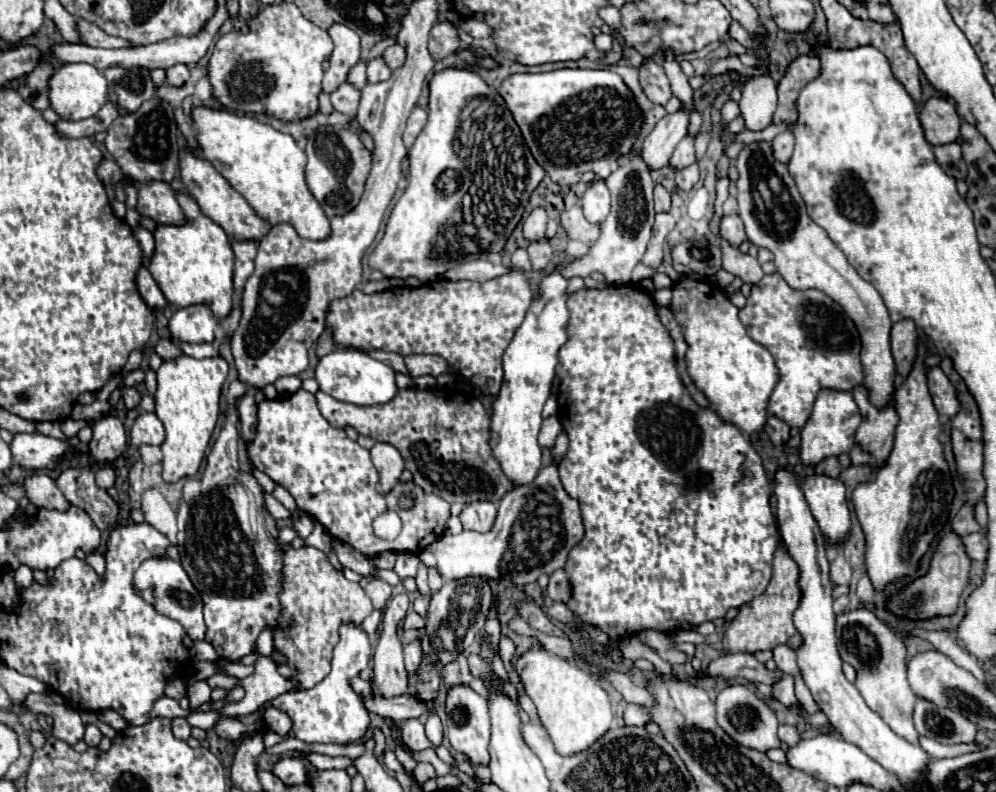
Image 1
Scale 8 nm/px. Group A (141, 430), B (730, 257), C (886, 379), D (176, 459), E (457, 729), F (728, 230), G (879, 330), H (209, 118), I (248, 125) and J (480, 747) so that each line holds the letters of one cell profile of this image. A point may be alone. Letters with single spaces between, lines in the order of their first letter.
A
B
C G
D
E J
F
H I

